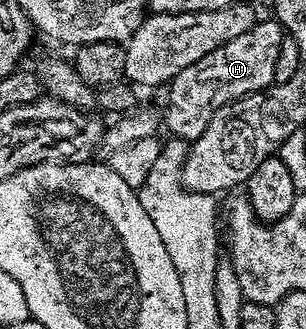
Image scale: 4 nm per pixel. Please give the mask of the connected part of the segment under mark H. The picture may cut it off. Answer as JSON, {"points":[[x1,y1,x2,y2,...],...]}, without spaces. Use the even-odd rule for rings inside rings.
{"points":[[277,20,269,21,255,21,253,28,244,32,244,36,236,36,236,40,216,48,216,52,184,68,184,72,177,74,165,87,164,126,171,130,170,134,175,139,193,140,200,137,204,128,208,128,208,120,212,120,221,106,264,90,274,82,276,55,280,52,284,31]]}

